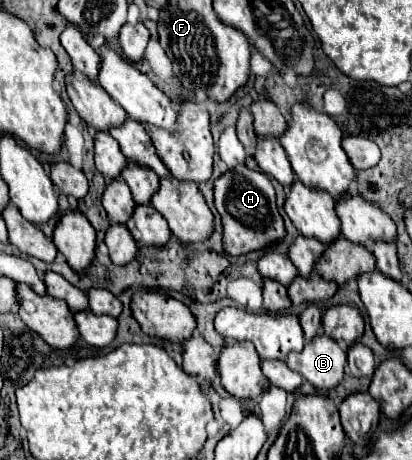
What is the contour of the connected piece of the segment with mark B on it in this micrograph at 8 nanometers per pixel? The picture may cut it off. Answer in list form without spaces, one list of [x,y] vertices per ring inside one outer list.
[[[320,333],[320,337],[306,343],[300,353],[292,353],[286,363],[318,391],[330,391],[336,389],[344,379],[346,351],[336,341]]]

